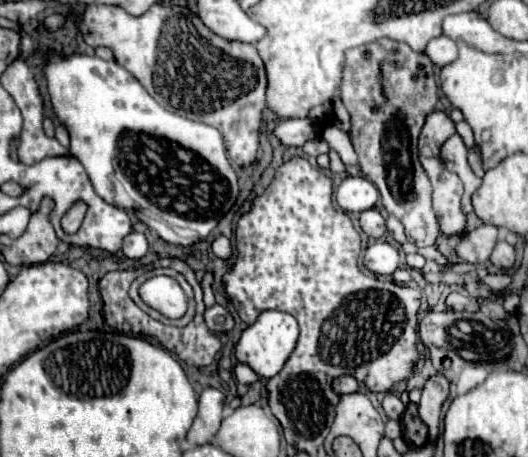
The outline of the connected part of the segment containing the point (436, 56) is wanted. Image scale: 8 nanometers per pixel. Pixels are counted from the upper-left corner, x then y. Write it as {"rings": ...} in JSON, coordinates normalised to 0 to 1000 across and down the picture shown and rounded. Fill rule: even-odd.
{"rings":[[[830,79],[807,96],[803,118],[822,136],[822,144],[841,149],[867,123],[867,101],[848,79]]]}

